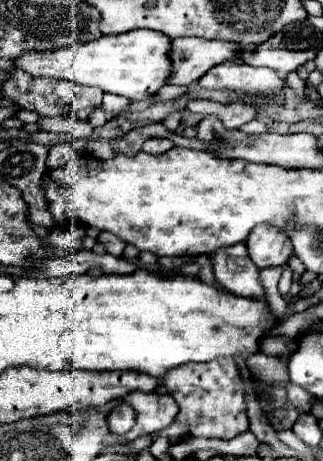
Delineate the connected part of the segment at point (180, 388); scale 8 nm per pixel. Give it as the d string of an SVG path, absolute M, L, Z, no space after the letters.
M217 358L211 362L189 362L179 368L169 370L165 380L167 392L175 398L179 406L179 414L175 420L161 430L161 436L167 438L179 438L179 436L203 436L203 438L223 438L231 440L237 434L245 432L249 428L247 412L245 412L245 392L253 390L253 386L245 386L245 382L239 378L237 364L233 358Z

